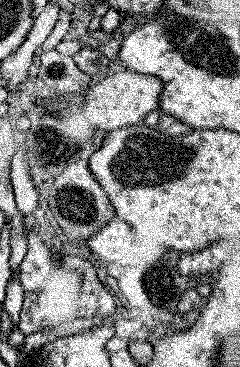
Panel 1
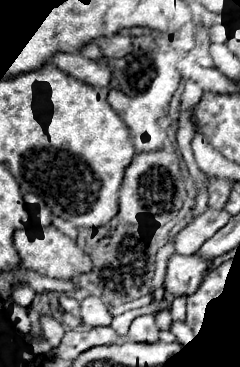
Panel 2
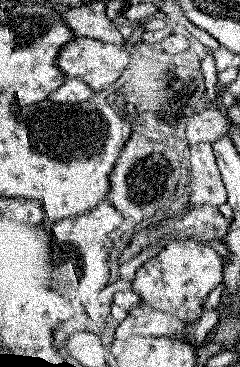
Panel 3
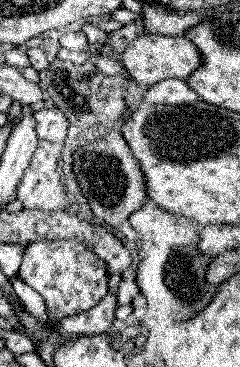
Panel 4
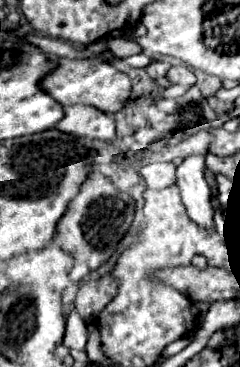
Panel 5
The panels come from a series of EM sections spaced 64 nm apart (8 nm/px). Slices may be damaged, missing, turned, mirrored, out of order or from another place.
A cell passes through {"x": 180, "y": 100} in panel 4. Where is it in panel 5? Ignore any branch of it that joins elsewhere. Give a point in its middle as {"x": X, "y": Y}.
{"x": 82, "y": 122}

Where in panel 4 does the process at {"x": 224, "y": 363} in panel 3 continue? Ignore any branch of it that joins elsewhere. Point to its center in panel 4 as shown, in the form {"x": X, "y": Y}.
{"x": 32, "y": 364}

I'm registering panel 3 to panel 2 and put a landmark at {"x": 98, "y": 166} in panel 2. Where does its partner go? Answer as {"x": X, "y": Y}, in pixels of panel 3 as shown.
{"x": 91, "y": 164}

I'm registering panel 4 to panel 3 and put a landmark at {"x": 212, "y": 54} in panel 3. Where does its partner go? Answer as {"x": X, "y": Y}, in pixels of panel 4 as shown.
{"x": 36, "y": 52}

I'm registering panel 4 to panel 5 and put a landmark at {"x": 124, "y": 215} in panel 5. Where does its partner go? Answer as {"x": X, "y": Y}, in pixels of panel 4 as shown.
{"x": 90, "y": 168}

